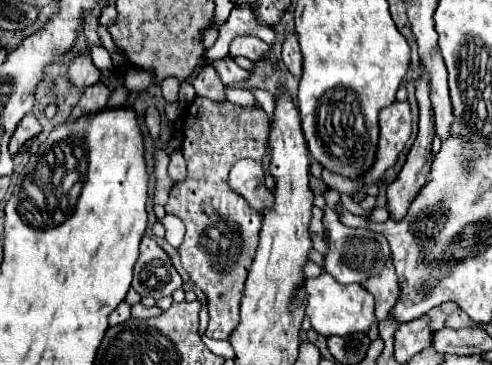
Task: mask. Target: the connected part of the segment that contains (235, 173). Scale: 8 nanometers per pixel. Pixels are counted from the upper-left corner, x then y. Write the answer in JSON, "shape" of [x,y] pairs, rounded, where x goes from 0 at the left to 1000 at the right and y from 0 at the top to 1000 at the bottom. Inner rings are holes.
{"shape":[[[494,433],[486,438],[465,477],[465,510],[474,521],[482,521],[510,570],[535,581],[539,564],[555,559],[551,526],[539,515],[535,504],[539,471],[535,471],[535,444],[526,438],[510,438],[510,433]]]}

